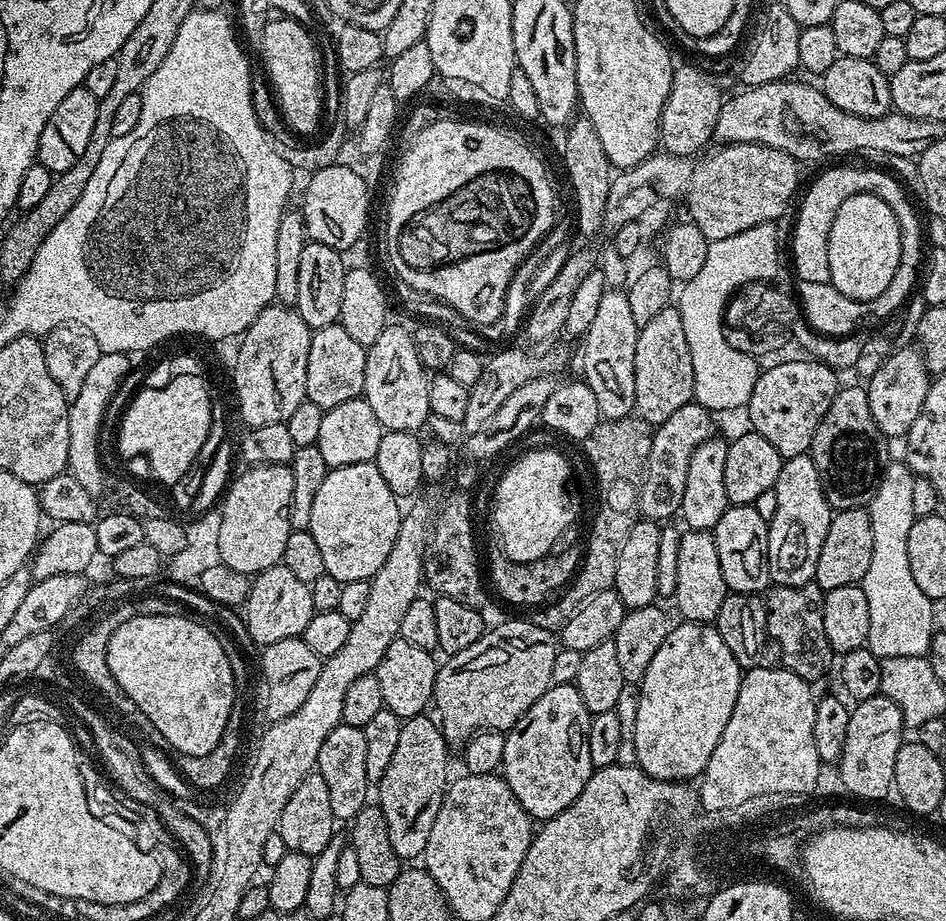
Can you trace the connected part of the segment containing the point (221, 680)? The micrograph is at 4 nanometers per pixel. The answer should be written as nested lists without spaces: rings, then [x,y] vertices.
[[[181,614],[178,617],[135,616],[122,622],[122,626],[118,626],[118,630],[114,630],[114,634],[110,634],[110,646],[106,646],[106,662],[110,662],[110,674],[114,674],[114,682],[118,682],[118,686],[122,686],[122,690],[126,690],[126,694],[134,701],[134,706],[138,706],[138,710],[142,710],[142,714],[146,714],[146,718],[156,728],[167,747],[177,748],[175,751],[182,756],[205,756],[214,750],[214,746],[218,746],[230,718],[234,715],[233,709],[235,708],[232,707],[238,704],[238,684],[230,678],[226,652],[211,627],[207,628],[206,625],[191,620],[188,614]]]

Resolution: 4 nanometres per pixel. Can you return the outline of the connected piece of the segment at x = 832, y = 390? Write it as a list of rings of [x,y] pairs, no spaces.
[[[803,359],[784,360],[773,368],[765,367],[758,382],[754,382],[754,394],[750,394],[746,409],[751,431],[766,438],[782,458],[803,456],[811,449],[814,434],[838,391],[837,369],[826,366],[821,360]]]

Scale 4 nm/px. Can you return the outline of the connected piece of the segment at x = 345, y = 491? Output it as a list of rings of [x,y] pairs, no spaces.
[[[369,462],[331,469],[326,474],[326,482],[322,482],[322,486],[318,489],[318,495],[314,497],[314,506],[310,510],[310,526],[307,529],[310,534],[314,534],[314,542],[318,542],[322,559],[326,561],[326,573],[332,575],[342,584],[358,582],[359,580],[371,581],[372,576],[378,574],[378,570],[382,570],[382,562],[386,562],[386,554],[390,554],[390,546],[394,546],[394,538],[400,529],[400,517],[402,515],[402,504],[401,508],[400,504],[401,501],[390,490],[390,486],[386,486],[382,474],[378,474],[375,463]]]

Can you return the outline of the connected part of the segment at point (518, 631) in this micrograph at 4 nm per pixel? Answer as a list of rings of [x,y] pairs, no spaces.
[[[530,618],[524,620],[508,620],[505,624],[500,624],[496,629],[485,631],[474,646],[466,646],[458,654],[447,657],[436,669],[436,681],[434,682],[434,708],[440,711],[438,723],[444,732],[444,738],[449,745],[463,745],[475,732],[502,732],[507,733],[508,729],[513,728],[546,694],[546,690],[551,688],[552,675],[554,674],[554,658],[558,651],[558,640],[550,630],[542,630]]]

